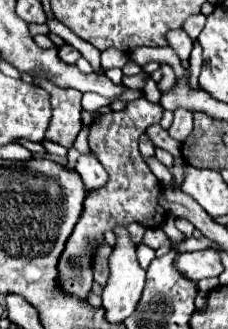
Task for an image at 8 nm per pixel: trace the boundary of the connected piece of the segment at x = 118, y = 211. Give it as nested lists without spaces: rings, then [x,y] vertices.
[[[138,99],[132,103],[126,103],[122,111],[110,111],[94,119],[88,133],[88,143],[92,153],[98,157],[98,161],[104,165],[108,173],[108,183],[102,187],[102,191],[90,191],[90,195],[84,201],[82,217],[78,219],[74,233],[70,235],[66,249],[60,257],[58,271],[60,271],[60,287],[70,293],[78,295],[80,299],[86,299],[88,291],[92,289],[92,271],[90,271],[90,255],[94,251],[94,241],[104,239],[104,231],[112,231],[114,223],[140,223],[142,227],[158,227],[166,217],[166,209],[158,203],[158,191],[160,183],[148,169],[148,165],[142,161],[142,155],[138,151],[138,137],[154,123],[160,123],[162,119],[162,107],[154,105],[146,99]]]

